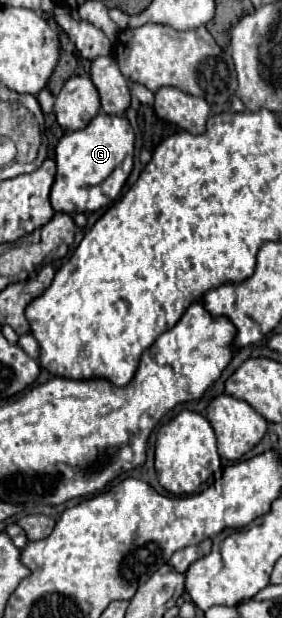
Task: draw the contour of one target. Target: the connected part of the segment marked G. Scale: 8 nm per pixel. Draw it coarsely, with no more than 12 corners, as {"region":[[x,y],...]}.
{"region":[[98,113],[56,145],[54,211],[98,211],[134,165],[126,117]]}

